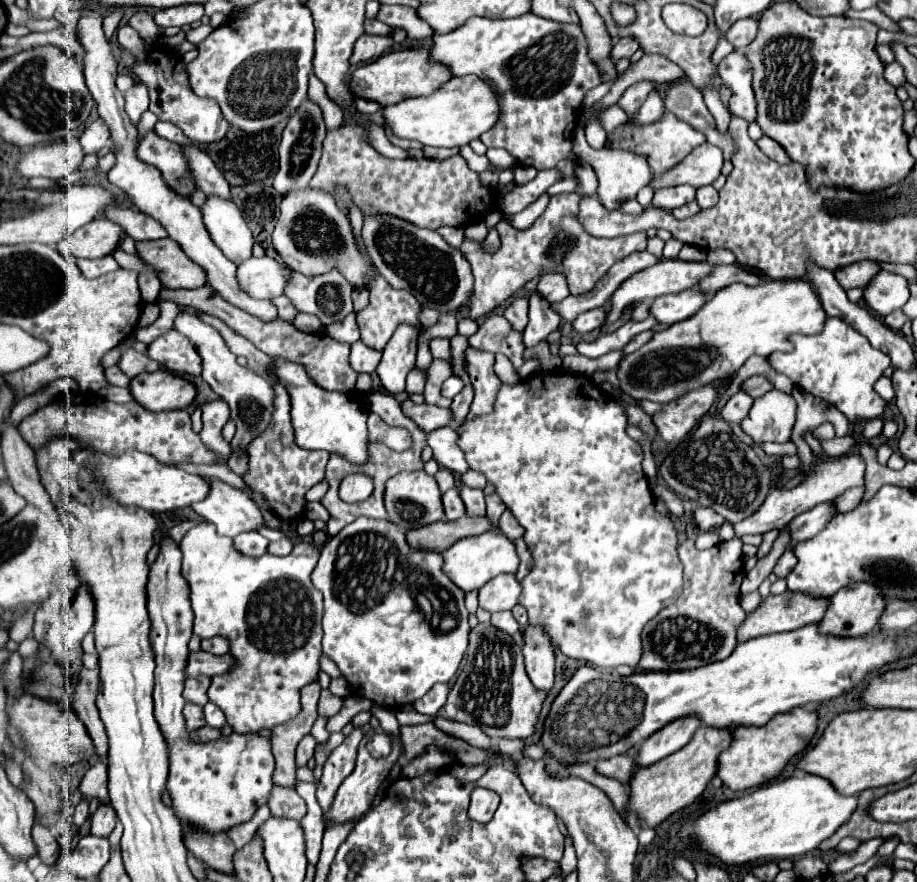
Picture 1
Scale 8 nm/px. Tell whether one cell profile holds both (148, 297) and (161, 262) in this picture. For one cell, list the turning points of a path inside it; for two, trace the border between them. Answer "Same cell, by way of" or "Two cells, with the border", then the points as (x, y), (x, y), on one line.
Two cells, with the border (146, 267), (153, 269), (153, 271), (157, 273), (160, 282), (162, 283), (162, 287)

